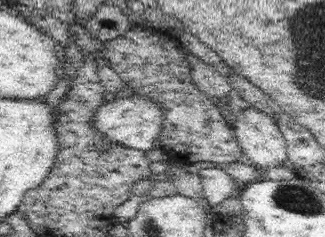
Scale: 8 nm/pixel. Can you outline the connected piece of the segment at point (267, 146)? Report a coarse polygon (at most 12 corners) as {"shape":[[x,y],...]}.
{"shape":[[254,108],[233,125],[243,159],[255,168],[288,160],[275,121]]}

